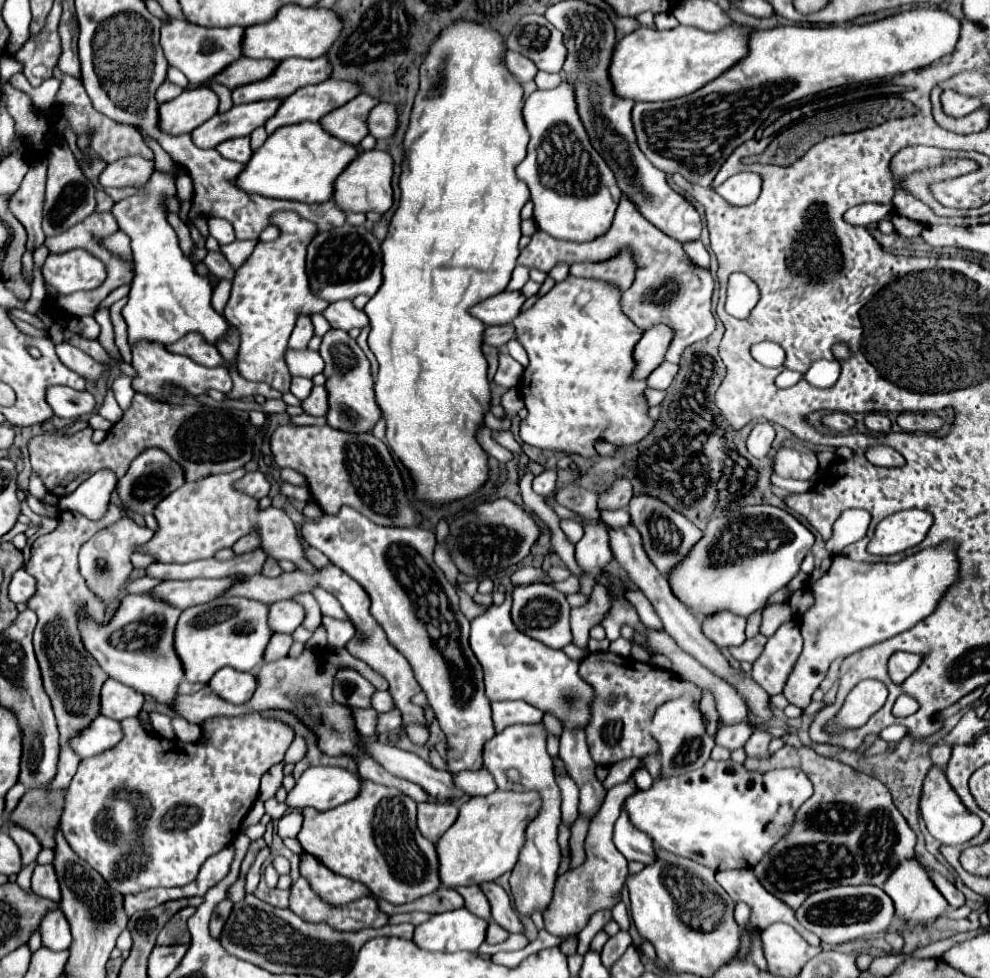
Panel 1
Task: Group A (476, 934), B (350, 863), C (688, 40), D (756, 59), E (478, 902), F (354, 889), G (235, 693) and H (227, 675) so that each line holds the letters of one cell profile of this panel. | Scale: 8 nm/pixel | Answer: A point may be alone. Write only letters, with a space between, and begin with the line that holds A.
A
B
C
D
E
F
G H

